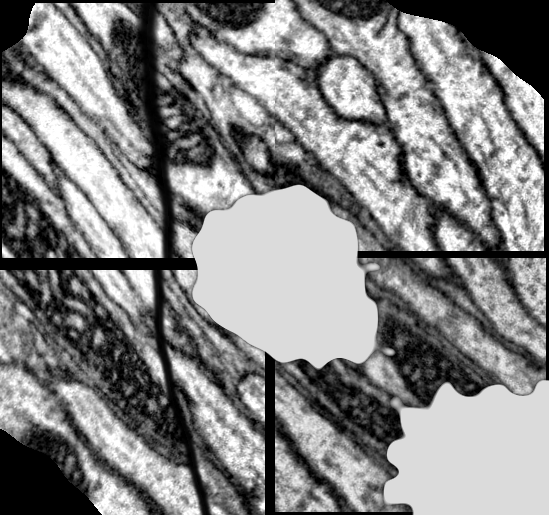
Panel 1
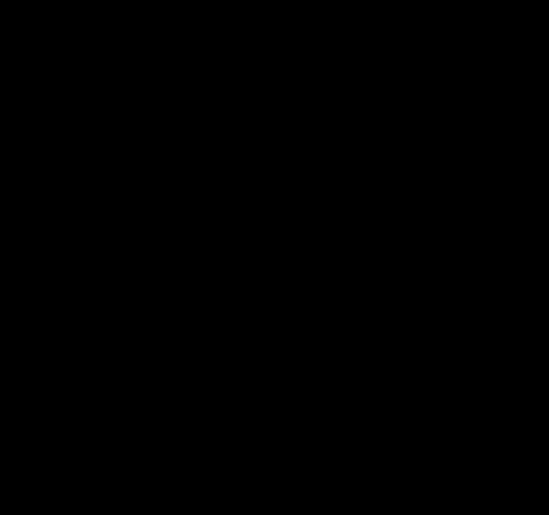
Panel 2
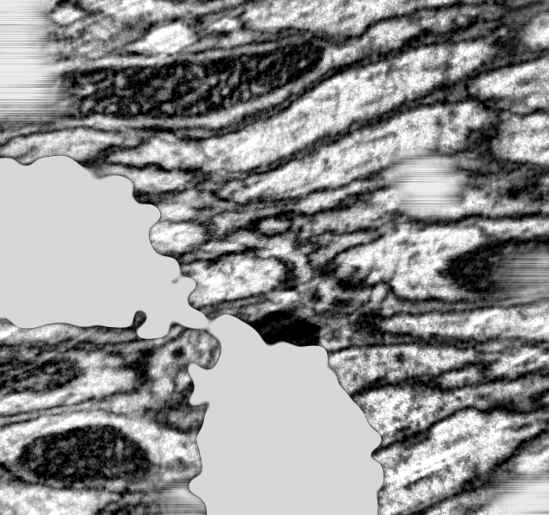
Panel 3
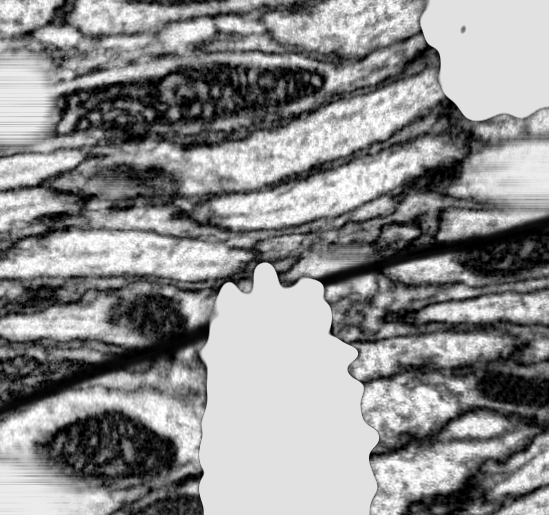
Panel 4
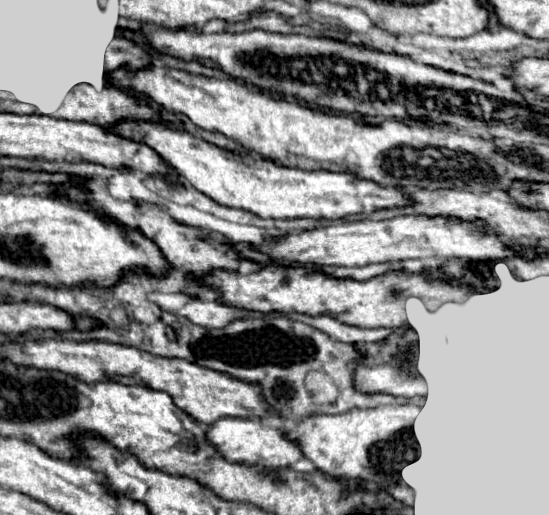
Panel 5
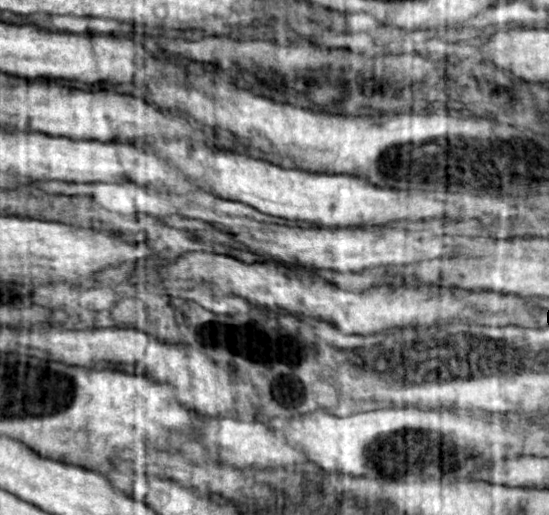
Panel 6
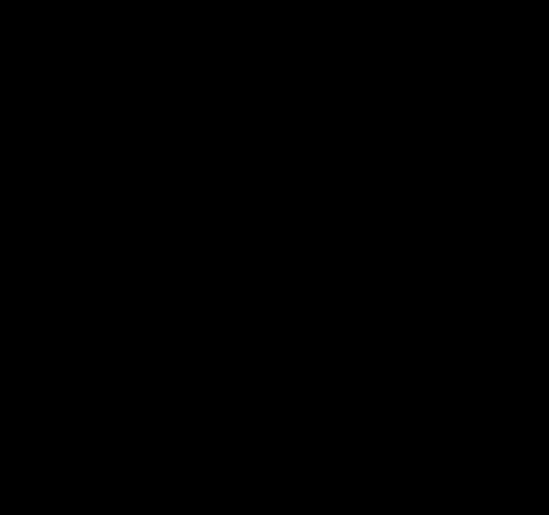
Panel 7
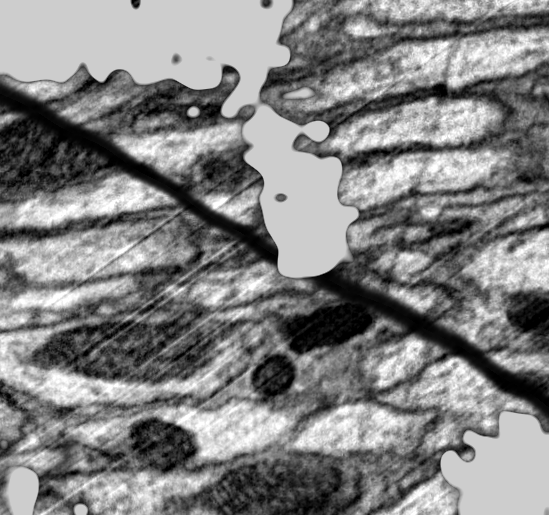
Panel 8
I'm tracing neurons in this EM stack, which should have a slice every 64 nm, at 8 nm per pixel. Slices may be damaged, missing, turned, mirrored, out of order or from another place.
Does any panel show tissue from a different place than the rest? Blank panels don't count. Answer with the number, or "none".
none

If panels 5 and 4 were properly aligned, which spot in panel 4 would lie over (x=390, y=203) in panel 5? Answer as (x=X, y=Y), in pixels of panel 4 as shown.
(x=172, y=221)

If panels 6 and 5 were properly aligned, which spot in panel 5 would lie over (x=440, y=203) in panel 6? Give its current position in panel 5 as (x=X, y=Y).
(x=444, y=202)

